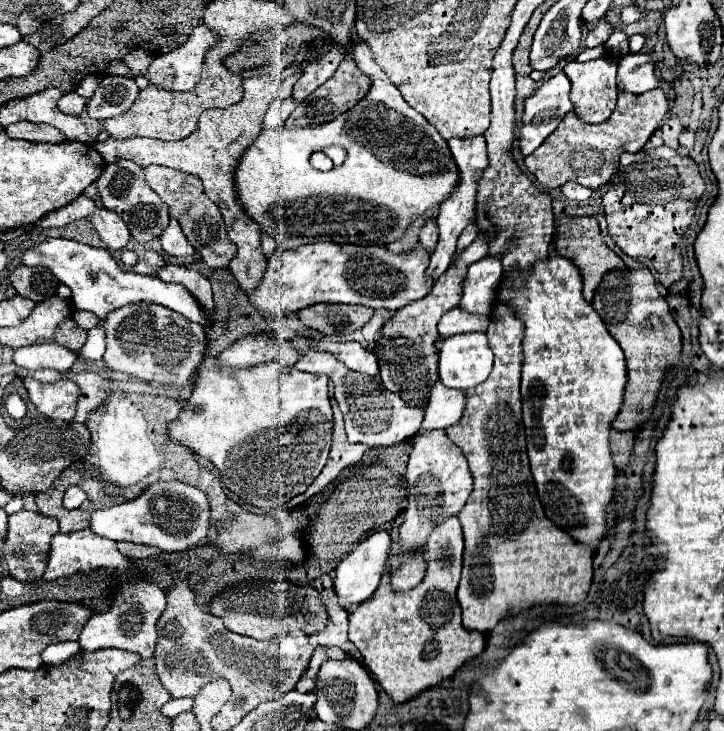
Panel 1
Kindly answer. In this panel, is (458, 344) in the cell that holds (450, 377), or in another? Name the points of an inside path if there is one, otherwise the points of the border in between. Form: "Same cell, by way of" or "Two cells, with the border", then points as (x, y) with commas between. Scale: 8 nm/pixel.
Same cell, by way of (445, 372)

